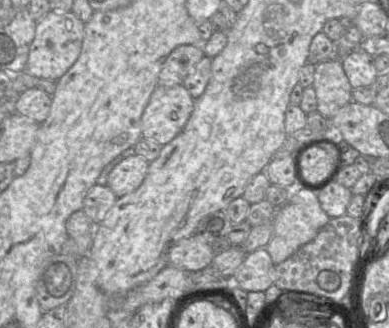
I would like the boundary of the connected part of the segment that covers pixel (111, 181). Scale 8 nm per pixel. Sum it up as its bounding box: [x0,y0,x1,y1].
[107,154,149,198]

